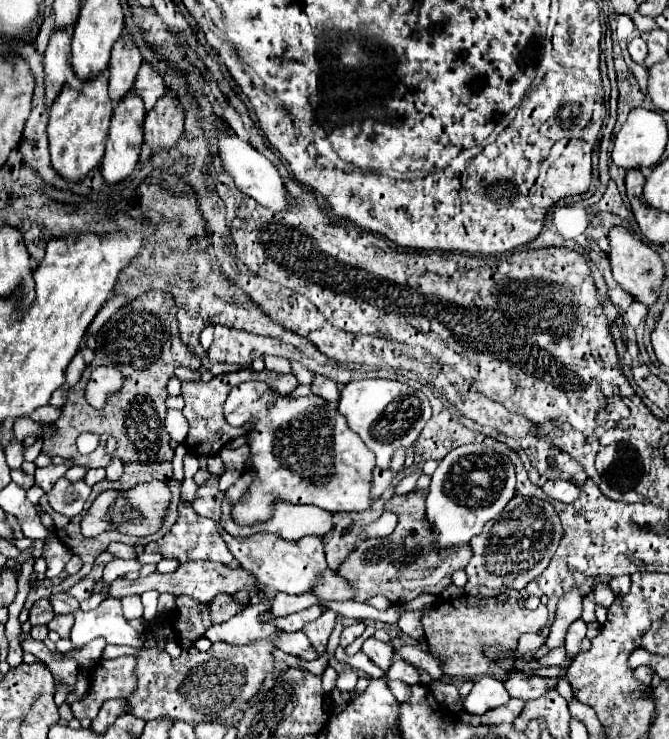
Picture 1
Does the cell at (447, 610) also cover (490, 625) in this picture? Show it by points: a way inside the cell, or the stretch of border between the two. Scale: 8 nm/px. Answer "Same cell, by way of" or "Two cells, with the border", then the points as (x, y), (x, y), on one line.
Same cell, by way of (469, 619)

